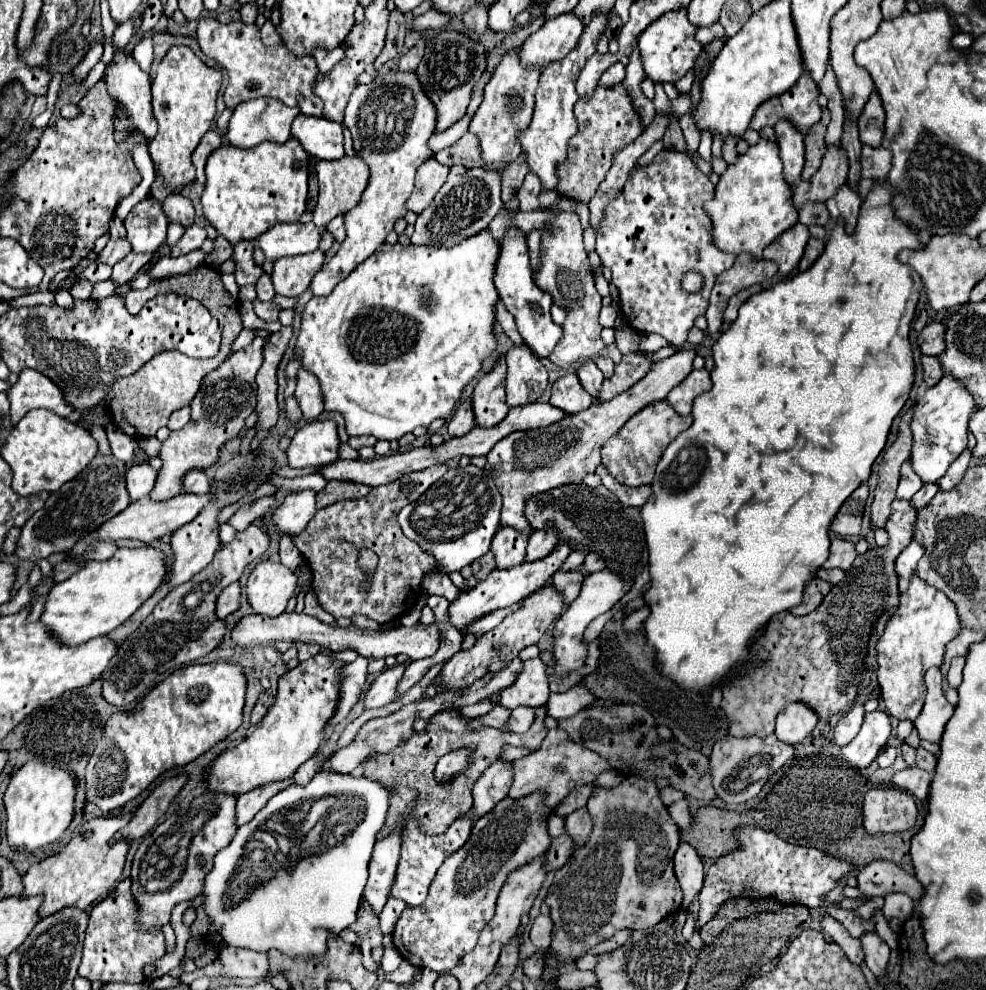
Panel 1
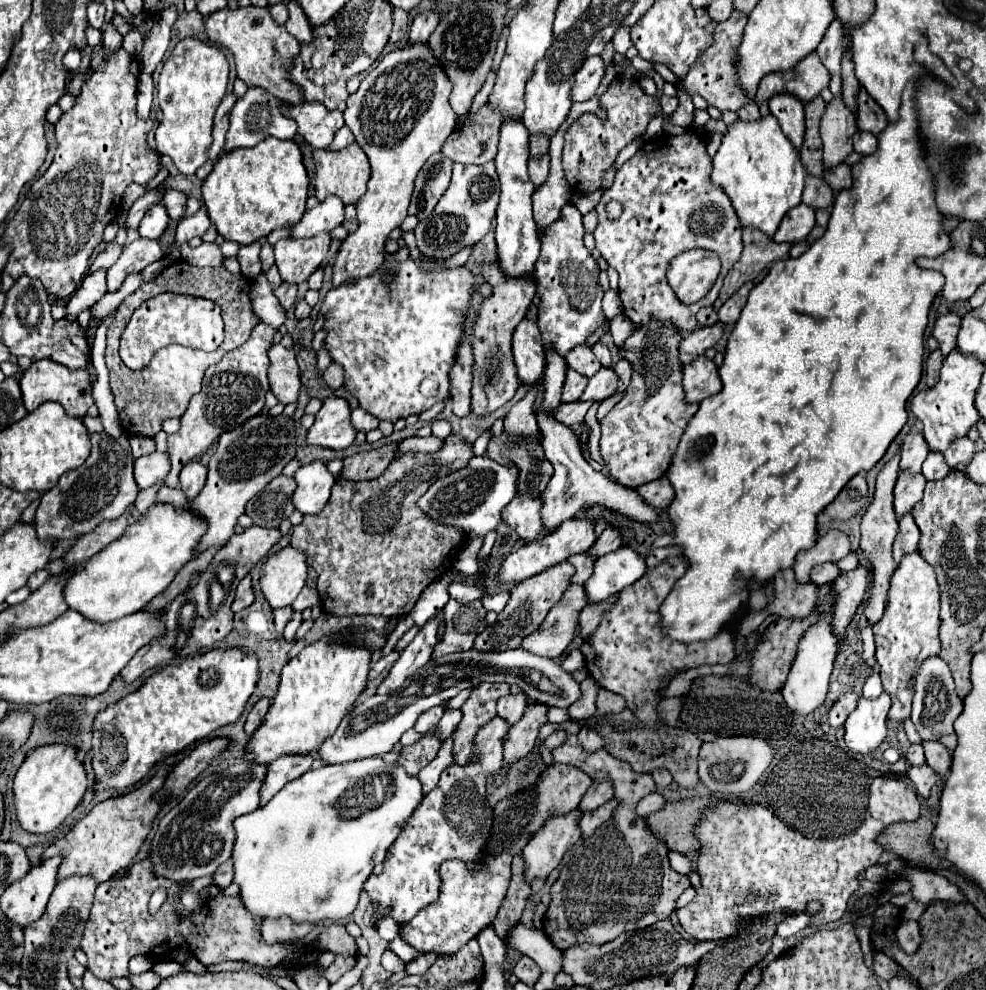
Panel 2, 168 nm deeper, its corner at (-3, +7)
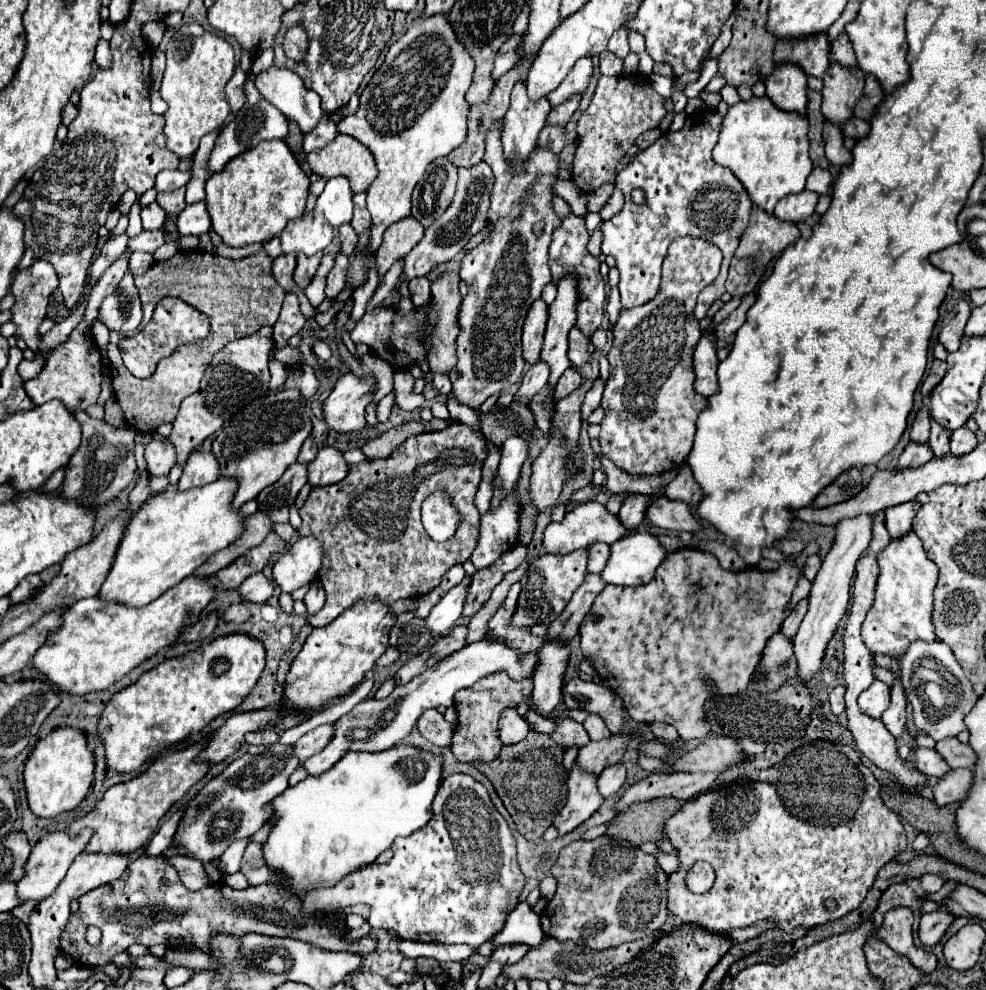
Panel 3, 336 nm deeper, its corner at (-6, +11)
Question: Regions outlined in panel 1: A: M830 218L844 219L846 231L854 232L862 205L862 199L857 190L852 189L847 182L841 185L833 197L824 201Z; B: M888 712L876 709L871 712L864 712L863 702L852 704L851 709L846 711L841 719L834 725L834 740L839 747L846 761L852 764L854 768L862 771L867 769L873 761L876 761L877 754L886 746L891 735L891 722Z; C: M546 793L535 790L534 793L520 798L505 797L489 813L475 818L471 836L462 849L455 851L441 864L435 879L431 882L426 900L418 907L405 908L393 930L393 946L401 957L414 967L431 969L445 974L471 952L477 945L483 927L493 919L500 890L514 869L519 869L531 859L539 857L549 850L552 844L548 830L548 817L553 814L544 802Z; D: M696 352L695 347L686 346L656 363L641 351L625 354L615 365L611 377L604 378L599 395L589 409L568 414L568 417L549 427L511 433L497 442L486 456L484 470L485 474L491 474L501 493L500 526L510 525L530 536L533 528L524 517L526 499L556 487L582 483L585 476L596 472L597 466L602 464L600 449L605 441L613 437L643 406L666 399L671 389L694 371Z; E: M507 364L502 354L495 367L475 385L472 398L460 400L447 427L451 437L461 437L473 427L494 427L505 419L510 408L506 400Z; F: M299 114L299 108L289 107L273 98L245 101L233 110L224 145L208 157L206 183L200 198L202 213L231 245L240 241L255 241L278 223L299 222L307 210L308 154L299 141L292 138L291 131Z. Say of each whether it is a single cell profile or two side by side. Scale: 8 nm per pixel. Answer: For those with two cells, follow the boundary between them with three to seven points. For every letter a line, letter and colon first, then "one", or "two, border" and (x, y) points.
A: one
B: two, border (864, 712), (858, 732), (850, 741), (841, 746)
C: one
D: two, border (654, 364), (630, 387), (610, 400), (594, 404)
E: two, border (472, 398), (471, 406), (476, 425)
F: two, border (291, 138), (282, 143), (264, 141), (249, 148), (239, 148), (227, 142), (225, 143)

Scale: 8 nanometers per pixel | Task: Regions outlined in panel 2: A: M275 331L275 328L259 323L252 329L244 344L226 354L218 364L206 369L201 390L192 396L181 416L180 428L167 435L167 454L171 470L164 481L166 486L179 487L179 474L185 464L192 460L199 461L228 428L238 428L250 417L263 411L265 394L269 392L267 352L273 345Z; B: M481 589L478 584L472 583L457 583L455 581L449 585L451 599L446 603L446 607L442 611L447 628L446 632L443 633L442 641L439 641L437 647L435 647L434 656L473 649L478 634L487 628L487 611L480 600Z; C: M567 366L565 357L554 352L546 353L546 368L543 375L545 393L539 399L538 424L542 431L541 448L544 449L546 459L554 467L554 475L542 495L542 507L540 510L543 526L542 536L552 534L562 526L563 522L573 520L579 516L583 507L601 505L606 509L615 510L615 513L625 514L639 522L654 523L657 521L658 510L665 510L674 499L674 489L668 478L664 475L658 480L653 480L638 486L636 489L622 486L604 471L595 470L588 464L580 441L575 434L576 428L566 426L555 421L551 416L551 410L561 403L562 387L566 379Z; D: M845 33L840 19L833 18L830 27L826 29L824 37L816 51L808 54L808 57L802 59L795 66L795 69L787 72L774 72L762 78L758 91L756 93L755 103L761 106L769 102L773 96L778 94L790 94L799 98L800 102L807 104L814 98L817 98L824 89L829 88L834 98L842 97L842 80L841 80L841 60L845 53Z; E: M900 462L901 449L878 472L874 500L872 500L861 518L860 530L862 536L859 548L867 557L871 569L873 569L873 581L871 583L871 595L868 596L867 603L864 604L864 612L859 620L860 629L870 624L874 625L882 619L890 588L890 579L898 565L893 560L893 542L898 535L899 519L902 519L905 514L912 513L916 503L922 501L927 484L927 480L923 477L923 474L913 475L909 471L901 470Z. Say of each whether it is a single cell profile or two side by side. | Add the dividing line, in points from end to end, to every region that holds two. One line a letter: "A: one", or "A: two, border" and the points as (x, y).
A: one
B: two, border (451, 599), (457, 599), (461, 602), (479, 599)
C: two, border (635, 489), (644, 502), (657, 510)
D: two, border (816, 51), (815, 53), (829, 74), (829, 87)
E: two, border (901, 470), (898, 473), (892, 491), (892, 507), (894, 515), (898, 519)

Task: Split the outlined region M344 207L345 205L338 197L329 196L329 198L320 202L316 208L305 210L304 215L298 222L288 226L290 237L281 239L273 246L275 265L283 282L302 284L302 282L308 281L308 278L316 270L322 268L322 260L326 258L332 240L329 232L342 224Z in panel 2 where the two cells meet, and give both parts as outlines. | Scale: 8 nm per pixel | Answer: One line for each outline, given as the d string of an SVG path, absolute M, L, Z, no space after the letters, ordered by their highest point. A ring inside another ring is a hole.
M329 196L316 206L305 210L302 218L288 226L290 228L290 238L301 239L310 238L330 232L332 229L340 226L344 220L345 205L336 196Z
M329 232L310 238L281 239L273 246L275 265L283 282L302 284L321 269L322 260L330 248Z

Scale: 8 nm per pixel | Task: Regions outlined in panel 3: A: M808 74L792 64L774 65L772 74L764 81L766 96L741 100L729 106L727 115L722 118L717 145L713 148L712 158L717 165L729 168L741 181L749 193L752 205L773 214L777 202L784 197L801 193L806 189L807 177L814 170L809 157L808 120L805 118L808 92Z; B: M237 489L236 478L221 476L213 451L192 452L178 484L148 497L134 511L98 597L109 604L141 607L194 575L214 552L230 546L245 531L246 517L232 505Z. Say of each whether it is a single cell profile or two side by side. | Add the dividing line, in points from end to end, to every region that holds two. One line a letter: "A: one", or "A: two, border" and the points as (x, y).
A: two, border (766, 96), (780, 109), (797, 111), (804, 116)
B: two, border (220, 475), (210, 483), (189, 489), (181, 490), (173, 487)

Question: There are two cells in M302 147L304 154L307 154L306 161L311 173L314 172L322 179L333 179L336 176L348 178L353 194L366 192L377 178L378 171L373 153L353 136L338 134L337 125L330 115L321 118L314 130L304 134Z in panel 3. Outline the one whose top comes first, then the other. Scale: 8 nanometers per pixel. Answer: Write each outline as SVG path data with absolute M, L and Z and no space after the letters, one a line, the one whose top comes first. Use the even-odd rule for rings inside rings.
M330 115L321 118L314 130L304 134L303 150L304 154L310 154L313 150L324 148L338 135L337 125Z
M338 134L328 146L307 154L306 161L322 179L348 178L353 194L366 192L377 178L373 153L349 135Z

